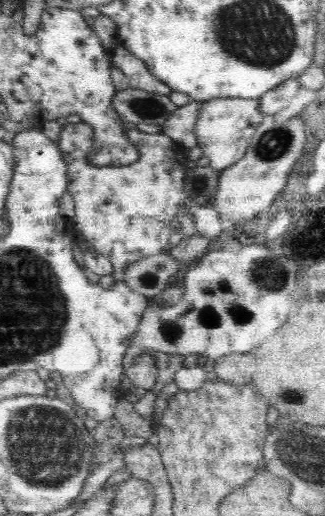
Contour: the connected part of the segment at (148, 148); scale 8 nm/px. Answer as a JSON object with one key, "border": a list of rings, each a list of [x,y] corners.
{"border":[[[67,123],[62,126],[58,136],[58,146],[62,151],[64,162],[67,163],[67,193],[72,195],[75,204],[75,214],[72,217],[76,229],[82,232],[82,236],[88,246],[95,252],[102,254],[112,262],[114,271],[124,272],[130,264],[140,262],[148,256],[165,253],[169,251],[168,244],[171,237],[173,220],[177,220],[182,210],[192,214],[196,223],[196,232],[200,237],[213,241],[222,232],[222,220],[212,206],[205,207],[192,201],[184,191],[183,178],[185,177],[185,166],[188,149],[180,143],[168,138],[165,134],[149,134],[138,129],[127,130],[125,135],[136,147],[139,158],[136,162],[122,166],[96,166],[88,161],[88,154],[94,142],[94,129],[92,126],[81,123]]]}

